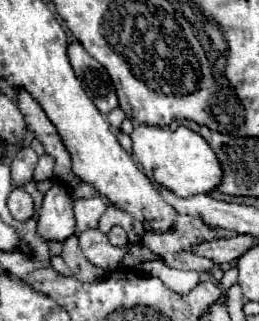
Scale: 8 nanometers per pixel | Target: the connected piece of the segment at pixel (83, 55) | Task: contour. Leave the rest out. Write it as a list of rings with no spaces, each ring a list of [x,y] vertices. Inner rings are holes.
[[[79,42],[69,44],[67,56],[87,96],[93,100],[93,104],[99,108],[101,114],[109,114],[117,106],[117,96],[107,70],[93,56],[89,56]]]

